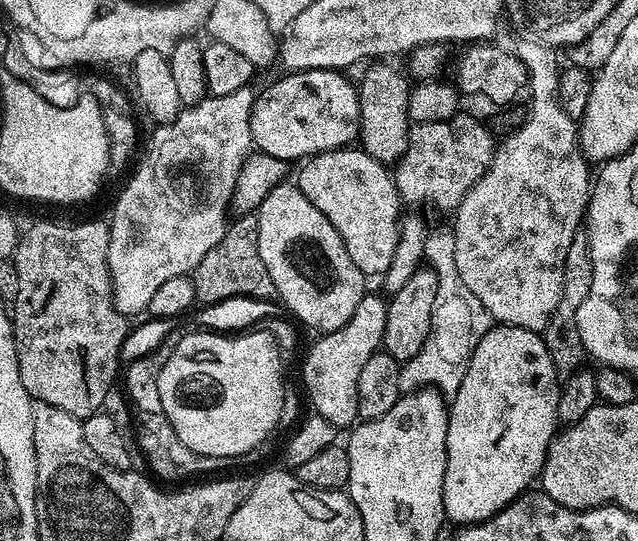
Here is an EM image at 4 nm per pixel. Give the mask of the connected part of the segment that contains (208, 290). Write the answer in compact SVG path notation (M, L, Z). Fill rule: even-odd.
M254 212L236 216L228 224L225 235L205 259L196 267L199 274L199 289L195 293L203 293L203 297L219 297L227 300L230 297L252 297L271 299L276 296L273 279L269 279L269 267L261 260L261 251L257 243L258 216ZM229 249L229 255L227 255Z

